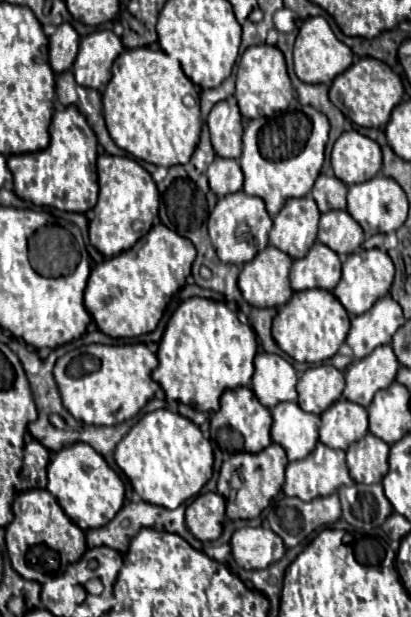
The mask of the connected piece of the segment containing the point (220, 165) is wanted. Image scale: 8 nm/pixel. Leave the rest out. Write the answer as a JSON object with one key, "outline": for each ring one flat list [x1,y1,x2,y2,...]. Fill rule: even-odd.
{"outline":[[217,156,215,162,207,170,211,190,221,198,231,192,239,192,243,188,243,170,237,160]]}

